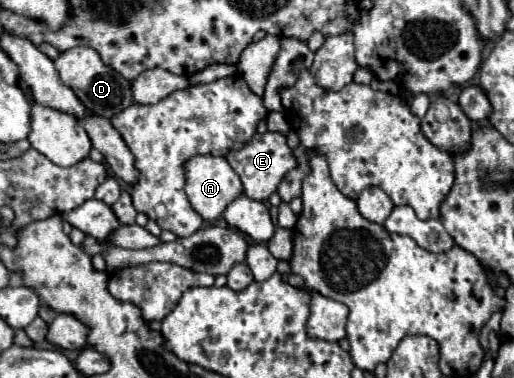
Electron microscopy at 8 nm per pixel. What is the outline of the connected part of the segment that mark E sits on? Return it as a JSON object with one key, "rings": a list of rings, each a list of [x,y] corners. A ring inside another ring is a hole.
{"rings":[[[270,130],[264,134],[256,132],[240,150],[230,150],[226,154],[226,160],[234,168],[234,172],[240,176],[242,186],[244,186],[244,194],[252,200],[258,200],[258,202],[268,200],[270,194],[276,192],[284,174],[298,166],[292,148],[286,144],[286,136],[280,132],[270,132]]]}

